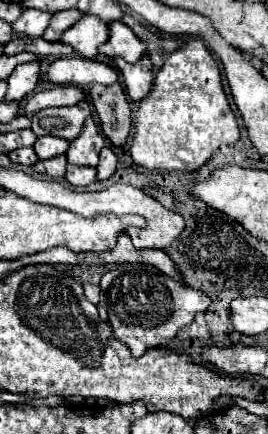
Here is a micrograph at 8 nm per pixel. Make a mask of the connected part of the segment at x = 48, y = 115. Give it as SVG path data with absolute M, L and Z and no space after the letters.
M78 103L74 107L52 107L52 109L44 109L38 111L36 115L32 115L32 131L42 137L42 135L54 135L54 137L62 137L68 141L74 141L82 127L84 121L90 117L90 107L88 103Z

